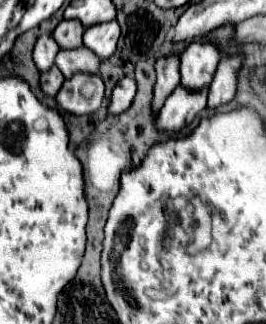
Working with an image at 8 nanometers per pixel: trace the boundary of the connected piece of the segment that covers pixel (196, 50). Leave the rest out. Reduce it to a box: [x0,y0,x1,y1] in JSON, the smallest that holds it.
[181,41,221,89]

